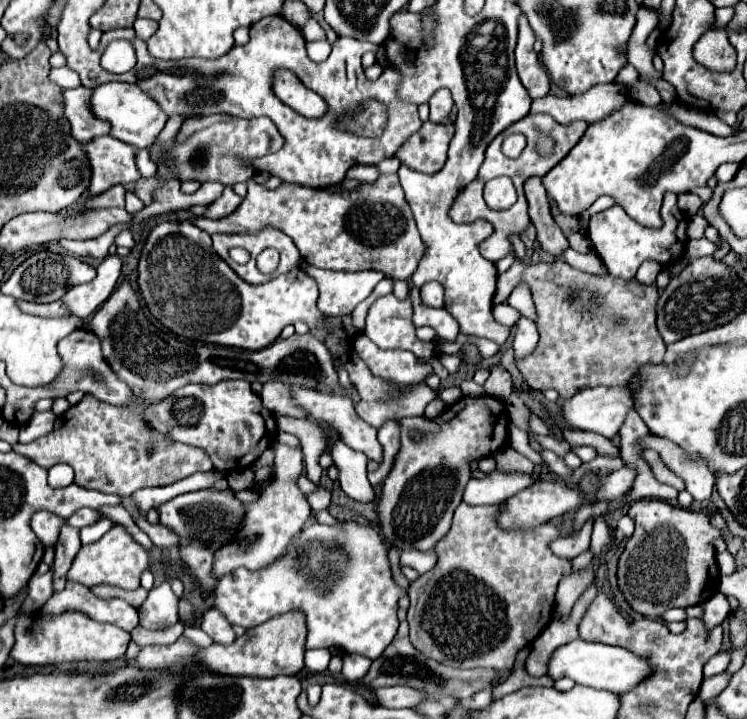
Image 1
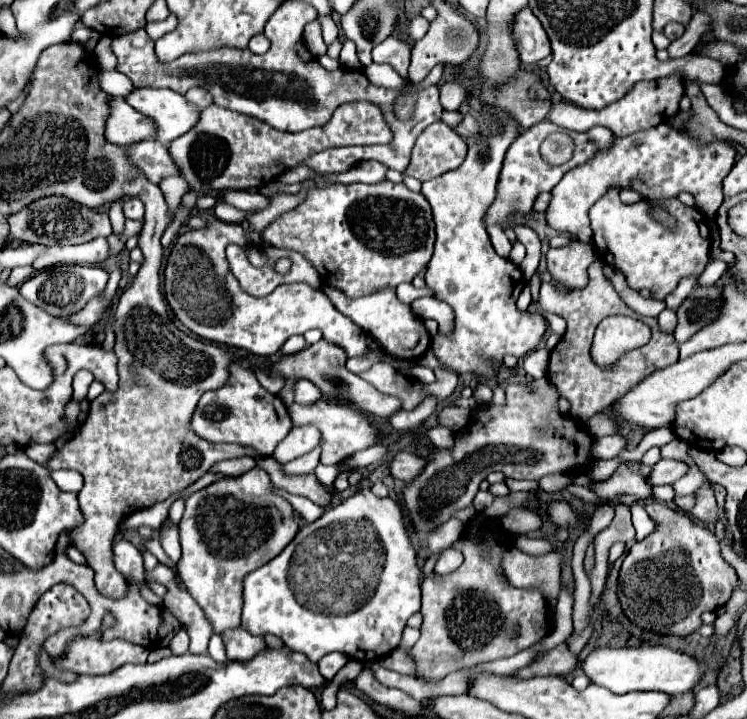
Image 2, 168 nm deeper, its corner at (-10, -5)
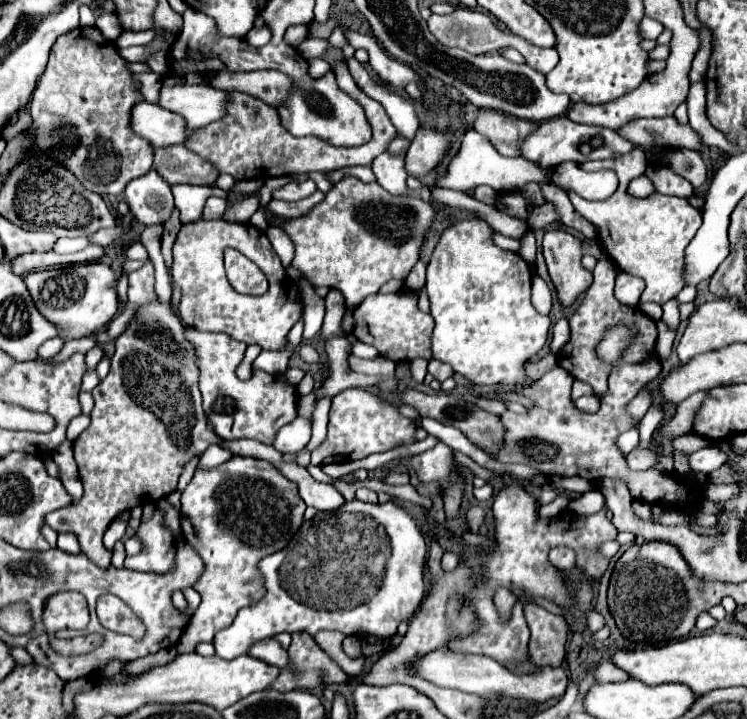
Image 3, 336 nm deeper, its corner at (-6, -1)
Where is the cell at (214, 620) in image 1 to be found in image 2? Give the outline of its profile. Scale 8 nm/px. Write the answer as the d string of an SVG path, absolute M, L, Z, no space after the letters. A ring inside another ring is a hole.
M242 626L228 628L220 636L224 640L228 660L250 660L254 654L258 654L258 650L266 646L262 636L252 636Z

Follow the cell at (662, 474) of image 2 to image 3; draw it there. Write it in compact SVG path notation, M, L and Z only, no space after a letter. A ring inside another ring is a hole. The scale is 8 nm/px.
M708 446L708 448L702 448L694 454L690 454L692 472L710 474L710 472L718 470L720 466L724 466L726 462L728 462L728 454L722 452L718 446Z

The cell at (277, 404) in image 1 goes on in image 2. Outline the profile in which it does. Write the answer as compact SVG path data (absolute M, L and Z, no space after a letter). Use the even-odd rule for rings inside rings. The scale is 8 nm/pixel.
M298 380L294 384L292 392L294 392L294 402L302 404L302 406L314 404L314 402L318 402L318 398L322 398L322 394L318 394L318 388L310 386L310 382L306 382L306 380Z

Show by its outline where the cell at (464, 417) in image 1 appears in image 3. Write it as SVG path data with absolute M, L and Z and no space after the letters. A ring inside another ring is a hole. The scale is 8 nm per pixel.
M618 325L606 330L606 338L601 340L596 348L600 360L605 363L616 364L616 368L610 374L610 386L608 392L598 398L600 410L596 414L582 412L574 406L570 390L574 382L573 376L562 367L557 366L544 374L542 380L526 384L518 390L518 394L528 396L536 402L534 408L528 410L528 414L520 416L514 412L502 414L502 422L506 426L506 444L496 454L496 460L500 462L516 462L516 464L528 464L532 468L538 468L546 474L560 474L560 476L582 476L590 482L598 482L602 478L620 478L626 482L630 494L634 500L644 500L648 504L690 504L694 500L694 492L688 488L688 478L678 474L662 474L656 468L632 472L626 464L626 456L616 446L616 438L636 428L638 424L634 418L626 412L628 402L638 394L638 390L652 382L660 372L662 364L660 360L646 360L640 364L624 364L621 358L623 347L630 345L636 335L636 330L624 325Z

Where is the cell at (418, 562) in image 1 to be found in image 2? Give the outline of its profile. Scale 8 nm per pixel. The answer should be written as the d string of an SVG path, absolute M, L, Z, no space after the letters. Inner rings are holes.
M448 548L448 550L444 550L442 554L440 554L440 558L438 558L438 562L436 562L436 566L434 566L434 574L450 574L450 572L454 572L460 564L464 562L464 558L462 558L462 554L458 552L458 550L454 550L454 548Z

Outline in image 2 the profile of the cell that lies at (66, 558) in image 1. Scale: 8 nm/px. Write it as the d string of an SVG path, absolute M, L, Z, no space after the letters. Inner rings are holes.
M56 584L52 586L34 606L34 610L28 616L28 622L22 630L22 638L18 642L18 648L14 652L14 658L10 662L10 672L6 680L2 682L2 694L12 694L12 692L22 692L22 690L36 690L42 684L42 672L38 668L38 648L42 642L54 634L54 630L64 628L64 626L78 626L86 620L86 614L90 614L88 602L74 590L70 584Z

